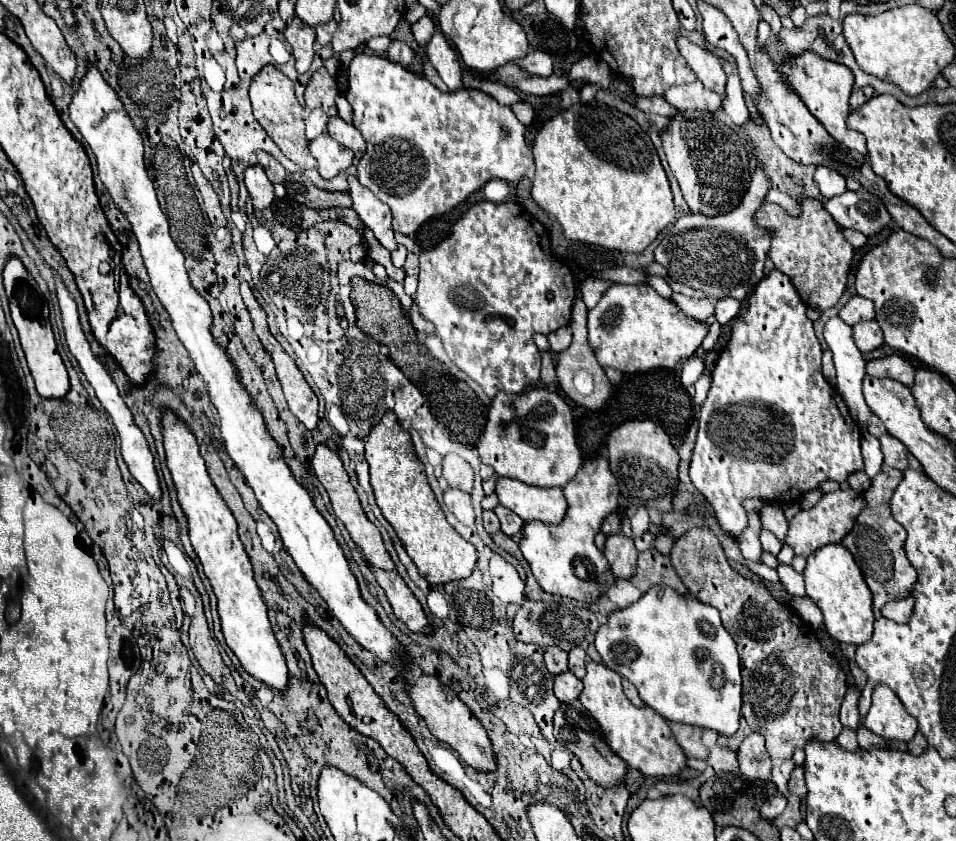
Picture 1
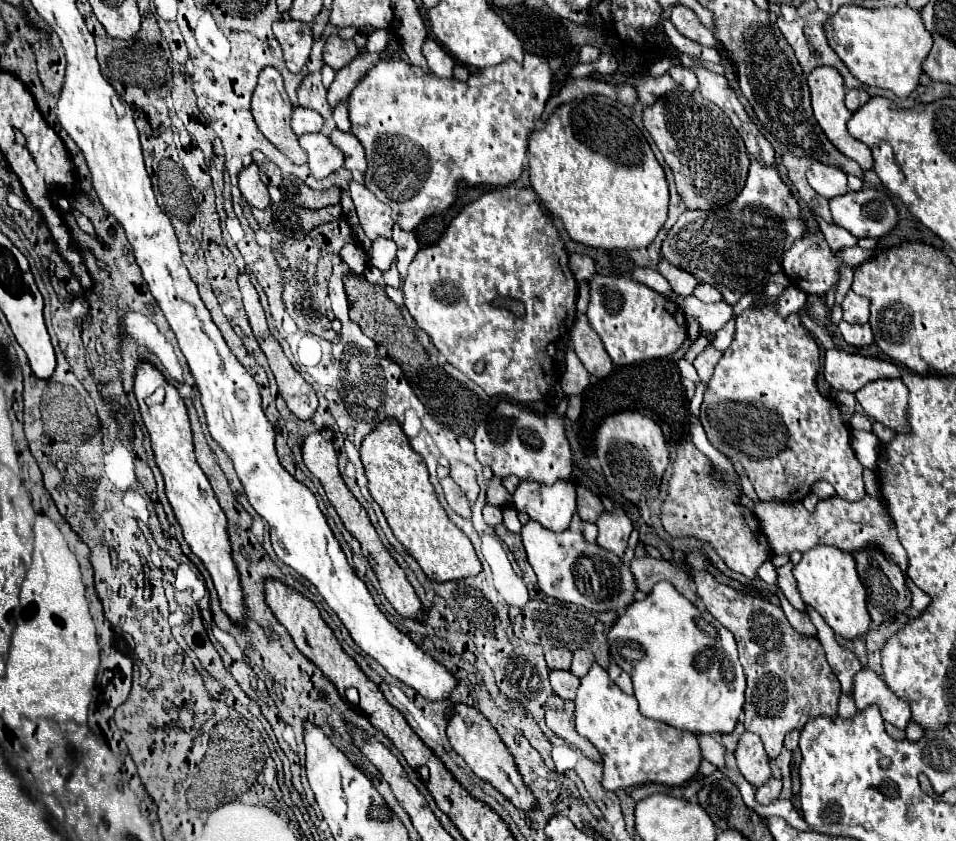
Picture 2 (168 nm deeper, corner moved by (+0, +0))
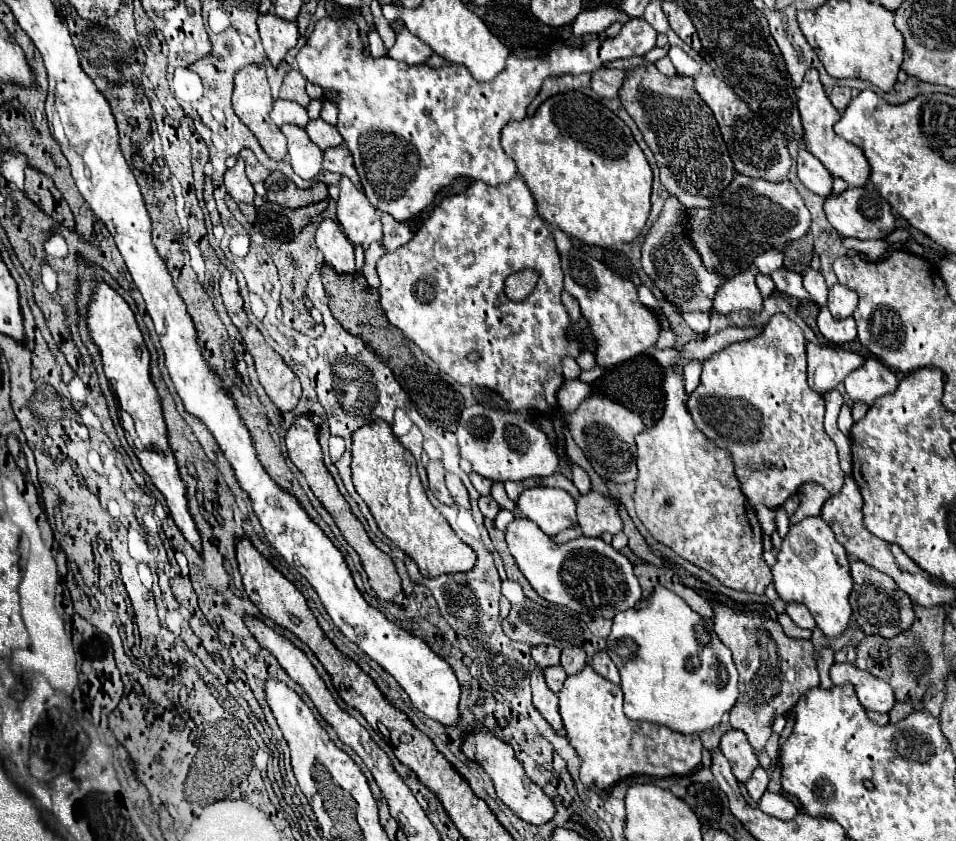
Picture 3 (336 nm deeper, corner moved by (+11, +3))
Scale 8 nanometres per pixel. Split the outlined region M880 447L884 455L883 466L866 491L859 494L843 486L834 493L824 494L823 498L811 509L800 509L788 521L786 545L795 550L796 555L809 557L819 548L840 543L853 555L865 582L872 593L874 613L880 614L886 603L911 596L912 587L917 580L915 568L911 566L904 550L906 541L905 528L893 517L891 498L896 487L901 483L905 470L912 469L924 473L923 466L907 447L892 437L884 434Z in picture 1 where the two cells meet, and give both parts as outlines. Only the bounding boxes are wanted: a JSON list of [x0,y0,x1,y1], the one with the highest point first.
[[840,434,924,616],[786,486,864,557]]

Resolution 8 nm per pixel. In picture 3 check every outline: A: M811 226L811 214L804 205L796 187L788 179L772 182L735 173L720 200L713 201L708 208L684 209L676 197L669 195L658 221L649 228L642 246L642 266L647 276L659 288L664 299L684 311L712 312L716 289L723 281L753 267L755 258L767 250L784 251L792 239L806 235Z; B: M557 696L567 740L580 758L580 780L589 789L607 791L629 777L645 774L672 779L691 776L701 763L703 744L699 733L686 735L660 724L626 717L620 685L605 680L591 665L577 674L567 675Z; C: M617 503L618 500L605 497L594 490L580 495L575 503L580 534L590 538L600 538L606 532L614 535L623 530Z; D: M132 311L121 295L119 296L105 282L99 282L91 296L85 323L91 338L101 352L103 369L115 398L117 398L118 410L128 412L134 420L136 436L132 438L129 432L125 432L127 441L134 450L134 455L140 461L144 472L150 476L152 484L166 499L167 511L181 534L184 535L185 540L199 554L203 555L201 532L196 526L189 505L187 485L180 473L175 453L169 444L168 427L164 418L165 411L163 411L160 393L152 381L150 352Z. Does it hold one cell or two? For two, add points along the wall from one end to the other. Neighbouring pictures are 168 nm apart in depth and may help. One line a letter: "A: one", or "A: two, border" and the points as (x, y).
A: two, border (686, 210), (682, 218), (684, 235), (703, 265), (709, 271), (714, 271), (725, 279)
B: one
C: one
D: one

